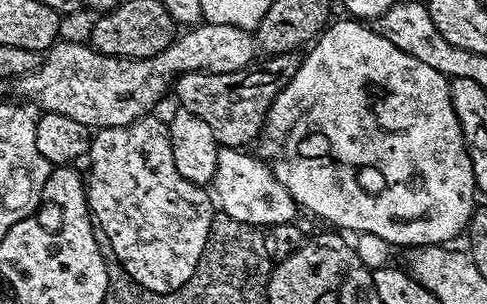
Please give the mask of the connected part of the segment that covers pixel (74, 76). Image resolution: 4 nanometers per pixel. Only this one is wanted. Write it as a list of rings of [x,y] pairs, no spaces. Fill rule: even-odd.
[[[202,21],[190,26],[189,31],[177,37],[169,48],[157,56],[149,59],[122,59],[115,56],[104,55],[88,42],[64,43],[58,41],[49,48],[44,56],[42,65],[31,73],[20,76],[16,80],[17,91],[30,104],[38,103],[42,112],[54,111],[63,113],[63,117],[72,117],[85,127],[100,129],[103,127],[122,127],[128,123],[136,123],[150,114],[149,111],[165,94],[170,94],[175,80],[196,71],[210,71],[211,73],[235,73],[245,71],[248,63],[259,55],[259,46],[252,30],[235,25],[219,25]]]

